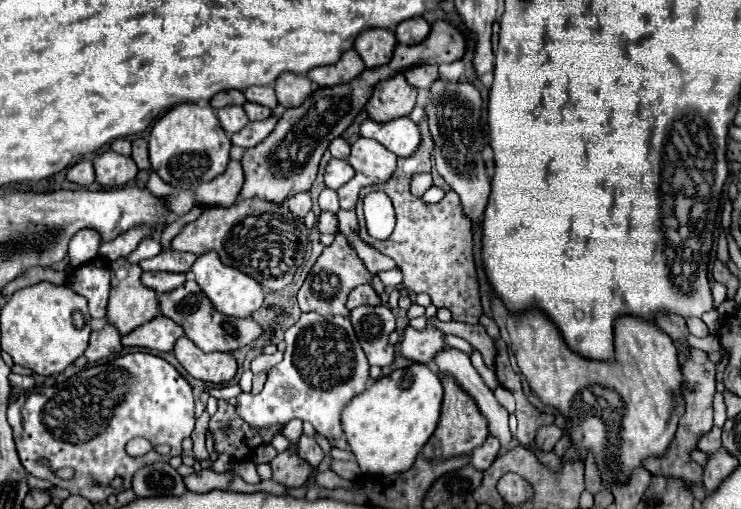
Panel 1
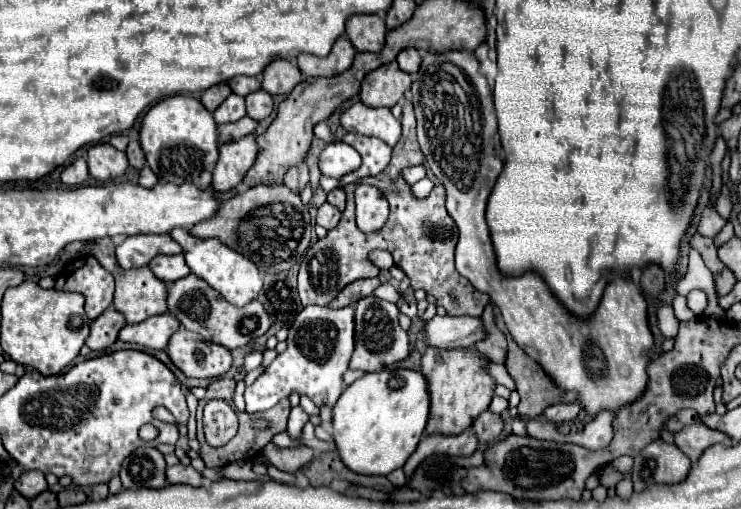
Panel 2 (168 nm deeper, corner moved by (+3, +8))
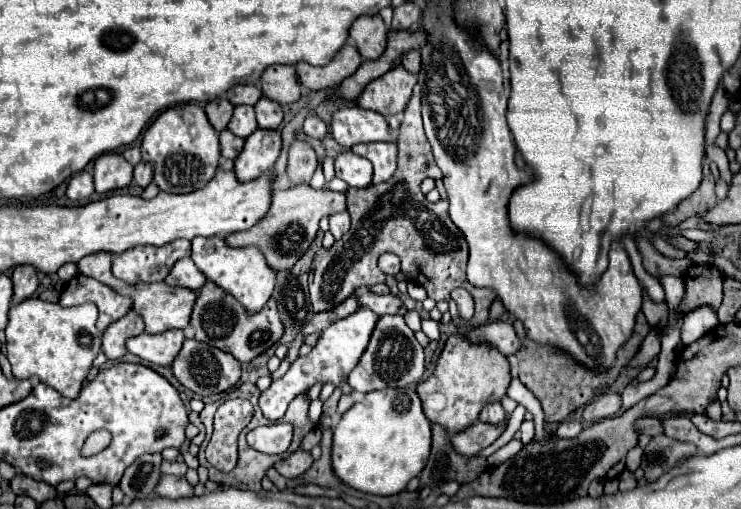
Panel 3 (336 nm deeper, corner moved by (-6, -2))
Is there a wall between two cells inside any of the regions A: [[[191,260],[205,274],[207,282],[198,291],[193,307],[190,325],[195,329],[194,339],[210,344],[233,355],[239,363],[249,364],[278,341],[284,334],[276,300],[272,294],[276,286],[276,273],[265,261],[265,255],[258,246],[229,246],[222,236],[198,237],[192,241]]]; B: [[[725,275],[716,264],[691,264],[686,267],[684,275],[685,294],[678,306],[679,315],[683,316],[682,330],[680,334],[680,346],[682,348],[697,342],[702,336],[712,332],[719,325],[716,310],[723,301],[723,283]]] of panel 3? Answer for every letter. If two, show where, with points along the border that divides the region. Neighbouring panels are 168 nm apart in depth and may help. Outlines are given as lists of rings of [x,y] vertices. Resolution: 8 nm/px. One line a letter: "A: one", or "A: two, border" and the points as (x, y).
A: two, border (207, 280), (209, 279), (216, 283), (231, 294), (250, 313), (259, 309), (272, 297)
B: two, border (715, 311), (711, 307), (704, 305), (697, 307), (691, 312), (687, 312), (683, 316)

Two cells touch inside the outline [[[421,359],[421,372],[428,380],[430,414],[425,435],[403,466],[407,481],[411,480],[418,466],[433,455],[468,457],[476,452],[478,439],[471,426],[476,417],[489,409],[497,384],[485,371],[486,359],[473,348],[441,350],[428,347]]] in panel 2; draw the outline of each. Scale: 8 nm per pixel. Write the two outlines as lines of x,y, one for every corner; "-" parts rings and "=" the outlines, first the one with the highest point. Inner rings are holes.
428,347
421,359
421,372
428,380
430,393
425,435
457,436
471,429
476,417
489,409
497,384
485,371
486,359
473,348
441,350
433,347
=
472,429
462,432
462,434
457,434
457,436
423,435
416,450
403,466
404,475
407,481
410,481
418,466
433,455
468,457
476,452
477,446
478,439

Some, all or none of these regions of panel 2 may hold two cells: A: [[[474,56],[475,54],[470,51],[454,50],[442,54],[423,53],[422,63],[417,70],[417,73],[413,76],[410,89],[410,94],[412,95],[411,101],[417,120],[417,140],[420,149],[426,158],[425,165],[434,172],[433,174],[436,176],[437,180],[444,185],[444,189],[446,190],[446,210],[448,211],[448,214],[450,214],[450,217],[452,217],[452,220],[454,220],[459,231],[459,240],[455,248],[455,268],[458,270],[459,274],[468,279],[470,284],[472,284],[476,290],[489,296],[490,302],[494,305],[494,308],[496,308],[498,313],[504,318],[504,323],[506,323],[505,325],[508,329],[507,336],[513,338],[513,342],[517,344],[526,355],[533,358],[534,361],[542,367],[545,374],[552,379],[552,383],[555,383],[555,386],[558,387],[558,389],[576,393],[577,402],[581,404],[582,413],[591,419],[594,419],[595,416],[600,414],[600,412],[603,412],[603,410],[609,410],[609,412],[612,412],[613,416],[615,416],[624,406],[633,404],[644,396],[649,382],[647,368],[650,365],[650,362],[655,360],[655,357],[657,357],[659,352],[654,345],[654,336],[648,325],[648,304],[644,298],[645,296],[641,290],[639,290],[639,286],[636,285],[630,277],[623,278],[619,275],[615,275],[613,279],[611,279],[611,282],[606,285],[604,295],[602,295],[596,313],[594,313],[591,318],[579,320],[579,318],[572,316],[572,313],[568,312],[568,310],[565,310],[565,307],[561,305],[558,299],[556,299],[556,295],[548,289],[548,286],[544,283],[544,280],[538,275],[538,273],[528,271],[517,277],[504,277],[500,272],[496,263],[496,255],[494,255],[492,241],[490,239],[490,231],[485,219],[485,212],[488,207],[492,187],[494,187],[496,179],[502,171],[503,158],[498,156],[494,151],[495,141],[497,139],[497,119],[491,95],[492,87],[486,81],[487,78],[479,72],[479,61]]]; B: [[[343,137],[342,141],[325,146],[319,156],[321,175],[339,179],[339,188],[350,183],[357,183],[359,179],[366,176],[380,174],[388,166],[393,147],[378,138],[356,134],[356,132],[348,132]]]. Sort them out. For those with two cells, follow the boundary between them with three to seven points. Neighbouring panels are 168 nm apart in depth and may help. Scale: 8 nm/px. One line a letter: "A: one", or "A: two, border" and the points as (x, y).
A: one
B: two, border (342, 141), (348, 143), (357, 152), (360, 162), (355, 169), (345, 173), (339, 179)

